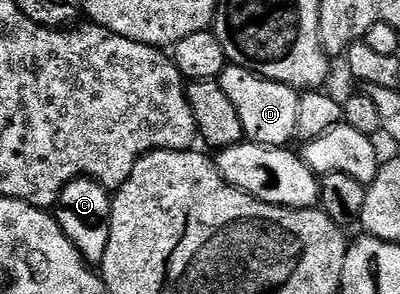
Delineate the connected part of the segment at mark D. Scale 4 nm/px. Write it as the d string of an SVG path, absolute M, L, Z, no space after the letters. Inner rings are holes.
M230 63L218 76L217 83L224 87L224 95L236 106L240 123L244 123L245 140L255 141L268 147L286 147L296 138L296 107L299 90L284 83L276 83Z

